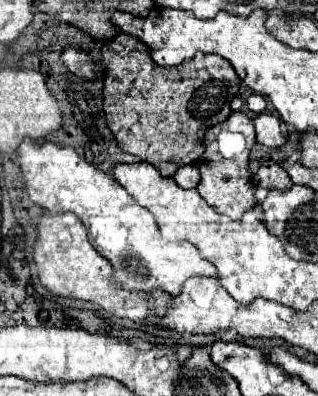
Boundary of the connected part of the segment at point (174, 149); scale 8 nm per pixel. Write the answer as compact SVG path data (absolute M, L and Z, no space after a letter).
M118 33L108 41L100 59L104 65L106 121L120 149L148 161L162 177L172 177L178 167L200 159L204 133L230 115L230 101L242 83L230 61L220 55L196 53L178 67L160 67L152 61L150 47L128 33Z

